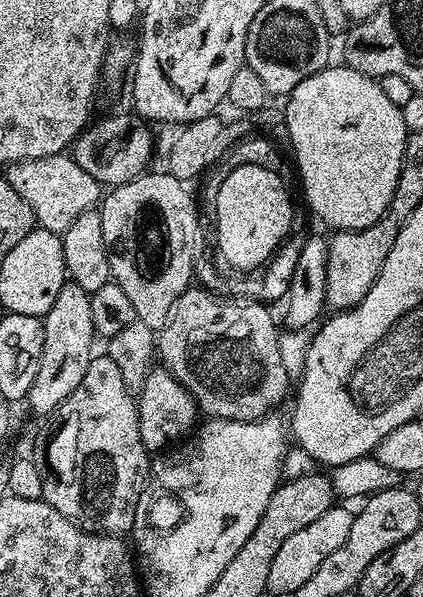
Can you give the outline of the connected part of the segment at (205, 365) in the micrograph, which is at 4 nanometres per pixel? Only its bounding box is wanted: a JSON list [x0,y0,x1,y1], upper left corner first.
[158,286,290,423]

